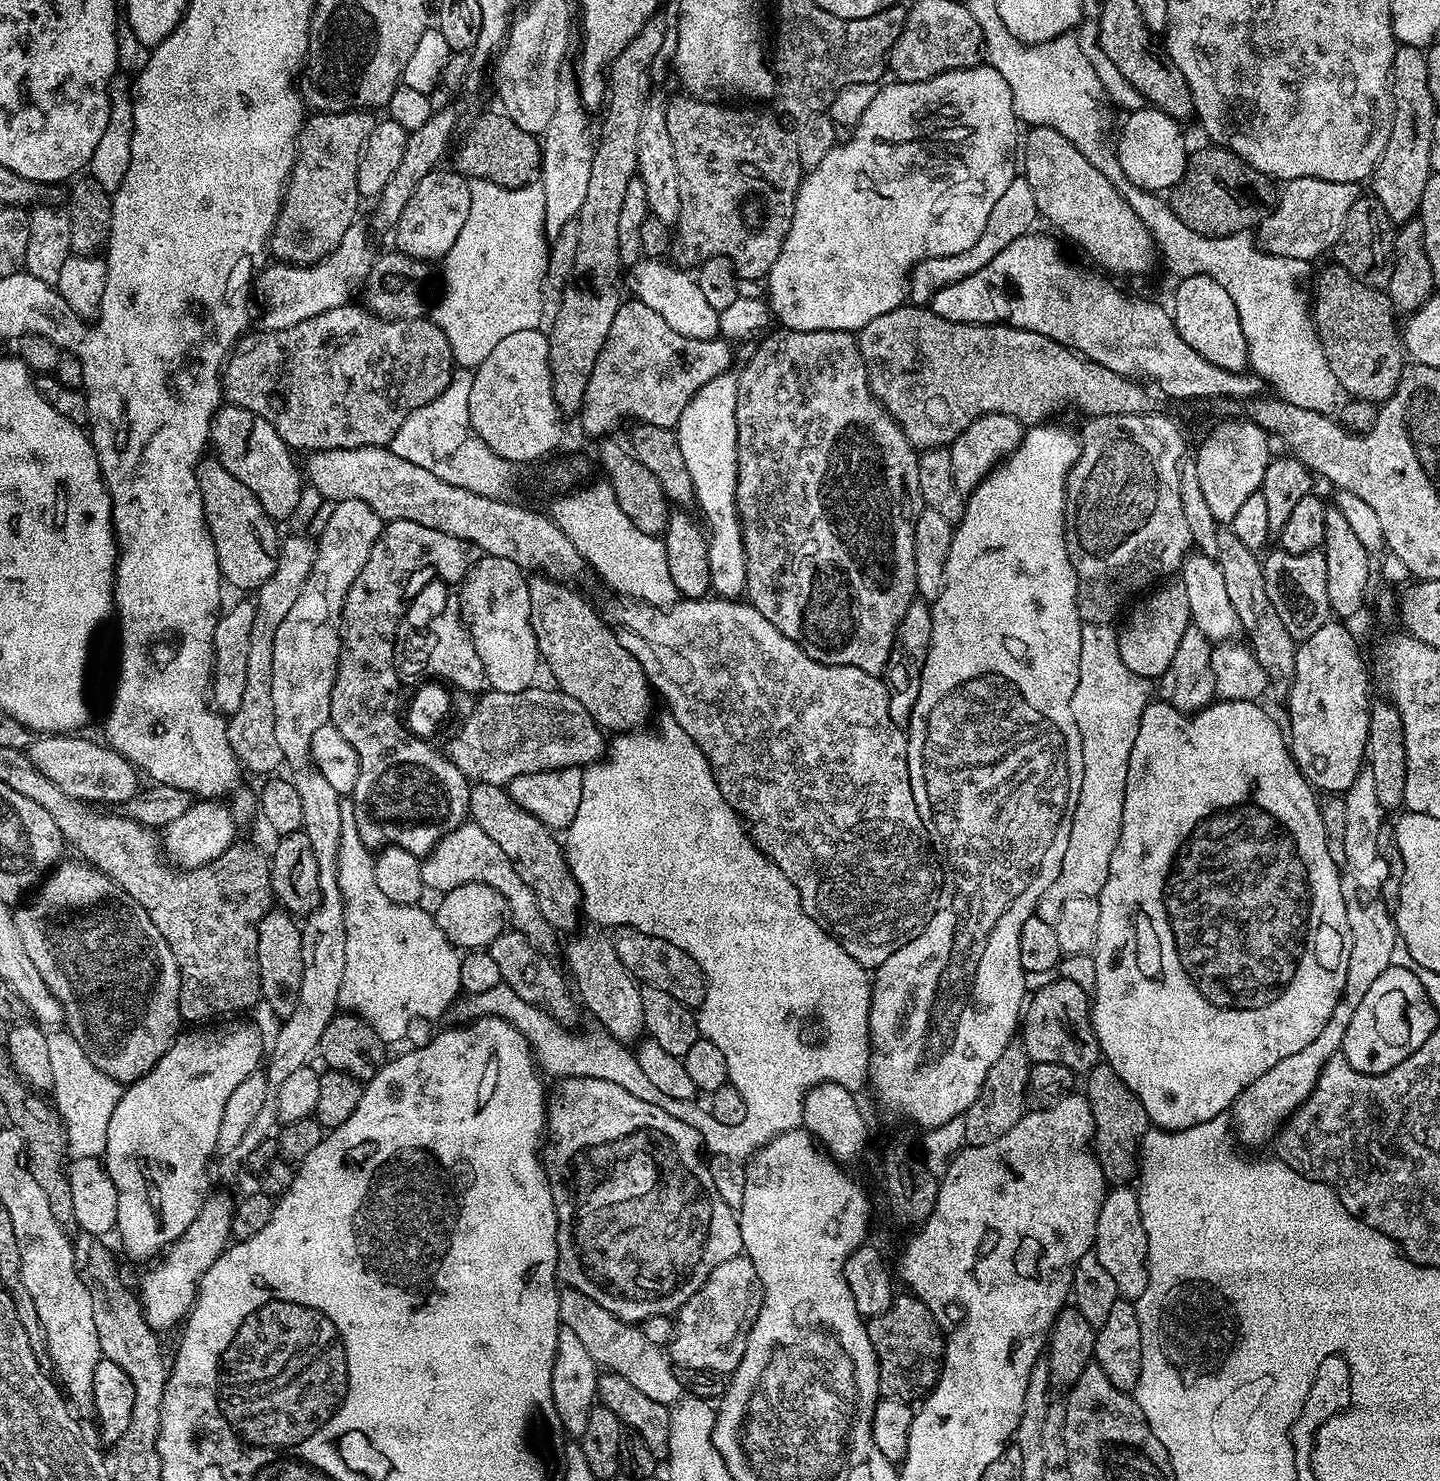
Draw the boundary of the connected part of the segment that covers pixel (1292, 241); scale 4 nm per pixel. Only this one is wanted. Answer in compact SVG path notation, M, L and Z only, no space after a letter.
M1322 178L1289 180L1283 185L1274 210L1258 225L1259 243L1271 256L1315 261L1315 256L1327 248L1335 249L1342 226L1346 226L1346 214L1350 214L1350 206L1361 194L1355 184L1326 182Z

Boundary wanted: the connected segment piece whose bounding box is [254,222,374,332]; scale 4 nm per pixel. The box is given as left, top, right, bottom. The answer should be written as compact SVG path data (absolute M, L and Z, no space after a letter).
M352 224L350 230L342 234L340 245L314 264L272 262L257 272L254 296L257 301L260 299L264 307L259 324L263 331L290 330L290 326L298 326L298 322L306 322L326 310L334 310L349 303L353 299L352 295L365 287L372 275L374 251L368 241L369 229L364 229L362 224Z

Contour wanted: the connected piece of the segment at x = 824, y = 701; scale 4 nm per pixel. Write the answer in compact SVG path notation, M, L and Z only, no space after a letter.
M631 598L612 599L616 600L603 605L602 615L612 625L618 642L622 642L622 646L626 646L626 650L638 658L649 685L658 693L659 699L661 696L668 703L667 711L678 722L678 726L682 726L682 730L694 738L702 754L706 754L718 782L718 790L722 790L722 798L730 802L730 806L744 821L756 847L775 862L778 870L782 870L790 882L794 882L809 921L825 928L840 943L842 950L850 954L850 958L868 970L879 968L886 958L890 958L890 954L894 954L894 950L906 946L906 942L922 934L936 913L936 903L940 901L942 860L937 849L935 852L928 841L929 825L928 828L924 825L922 810L914 802L908 769L908 738L905 729L896 724L894 718L890 718L887 683L881 677L866 674L866 670L858 670L854 666L834 666L810 658L810 654L786 638L786 634L782 634L774 622L766 622L755 606L736 598L680 598L667 606L646 604Z

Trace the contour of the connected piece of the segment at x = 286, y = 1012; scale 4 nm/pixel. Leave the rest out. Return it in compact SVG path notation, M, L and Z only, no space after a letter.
M281 908L265 912L258 926L258 964L261 997L280 1020L288 1019L298 1004L302 986L301 927L291 913Z

